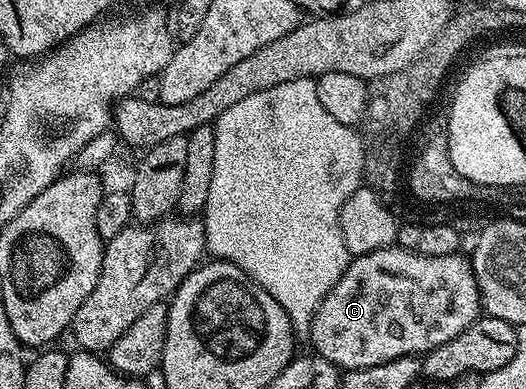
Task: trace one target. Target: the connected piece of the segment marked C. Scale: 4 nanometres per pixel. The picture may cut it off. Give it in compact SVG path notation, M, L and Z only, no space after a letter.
M391 245L353 256L312 317L308 342L314 346L313 354L324 357L339 369L355 371L384 365L384 361L396 361L405 355L418 357L444 345L444 341L452 341L452 337L475 323L482 311L482 294L478 291L474 268L464 255L424 257Z

